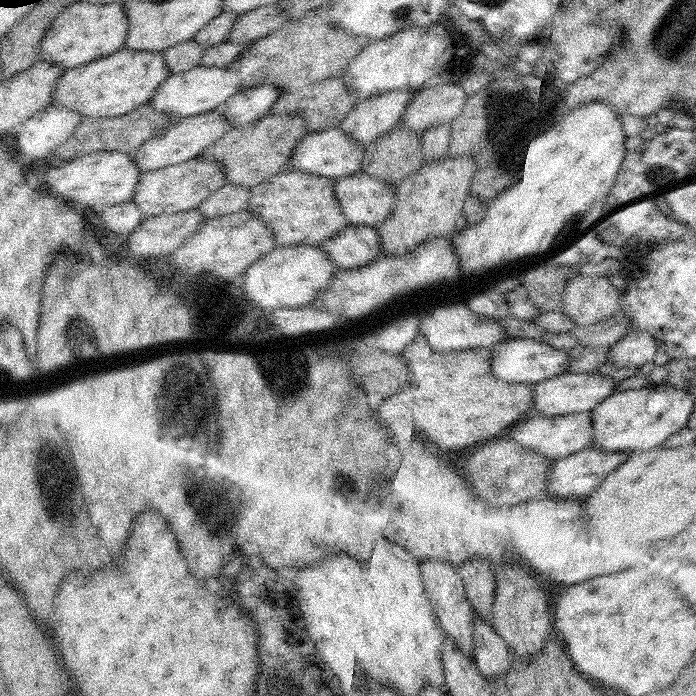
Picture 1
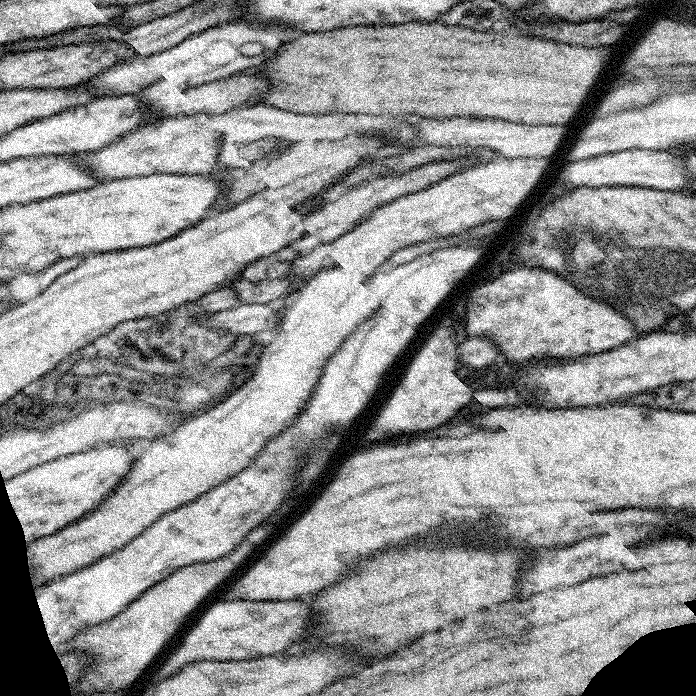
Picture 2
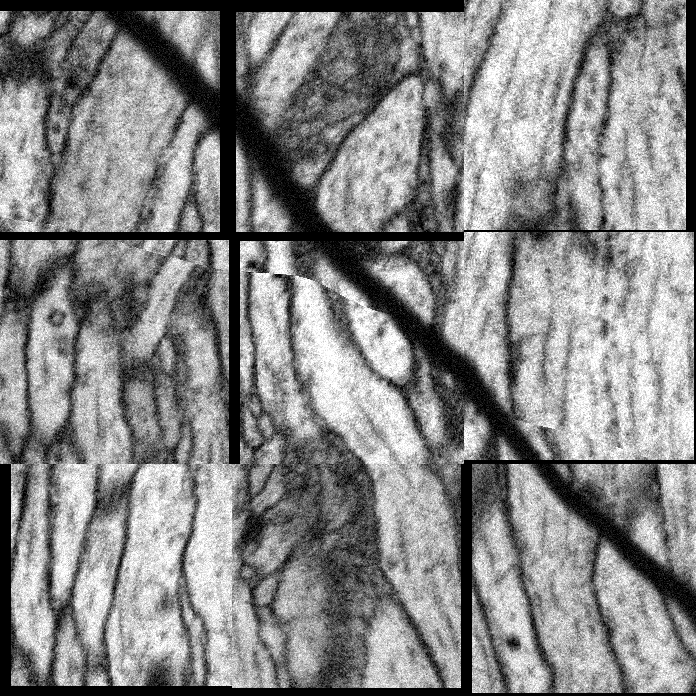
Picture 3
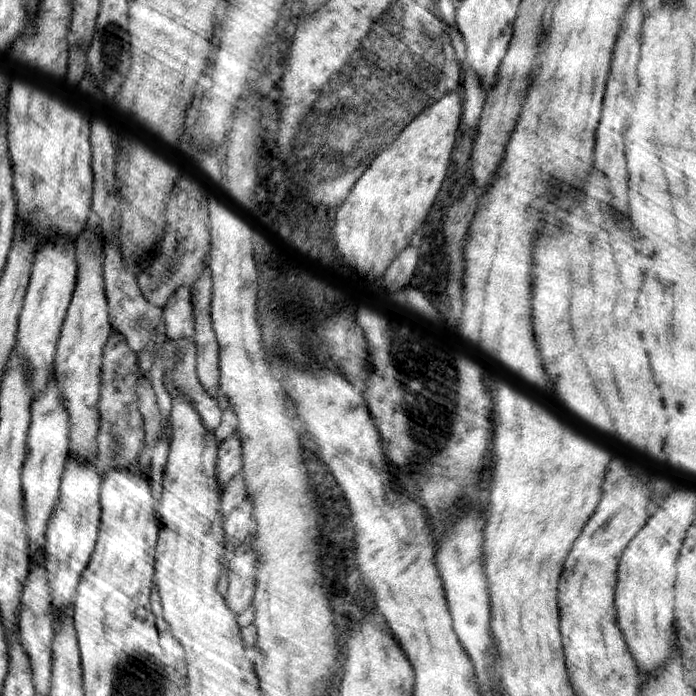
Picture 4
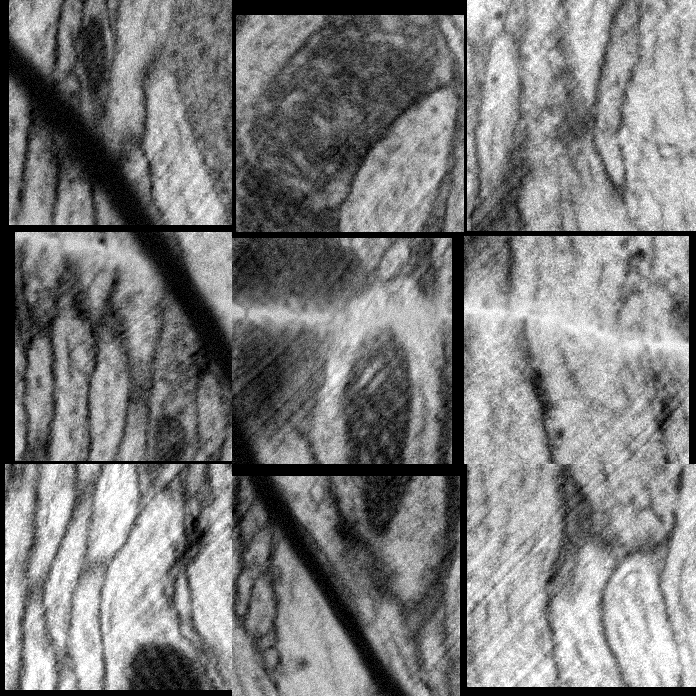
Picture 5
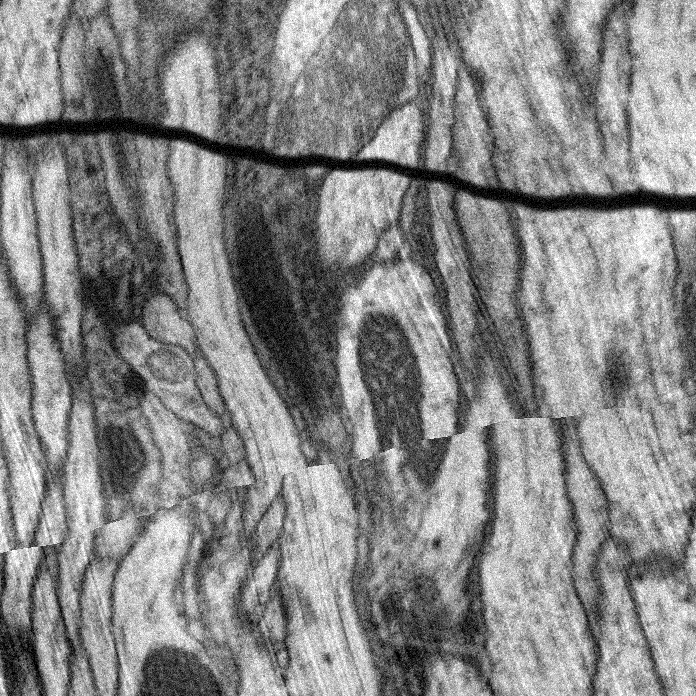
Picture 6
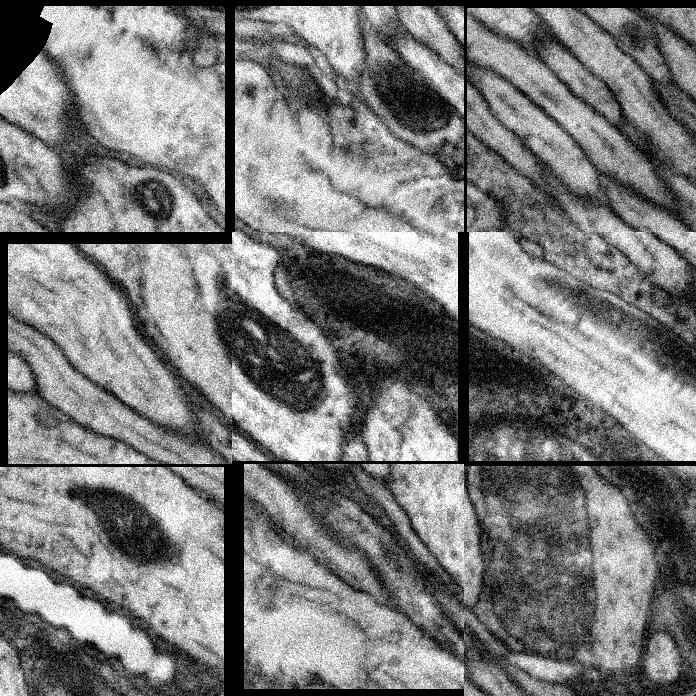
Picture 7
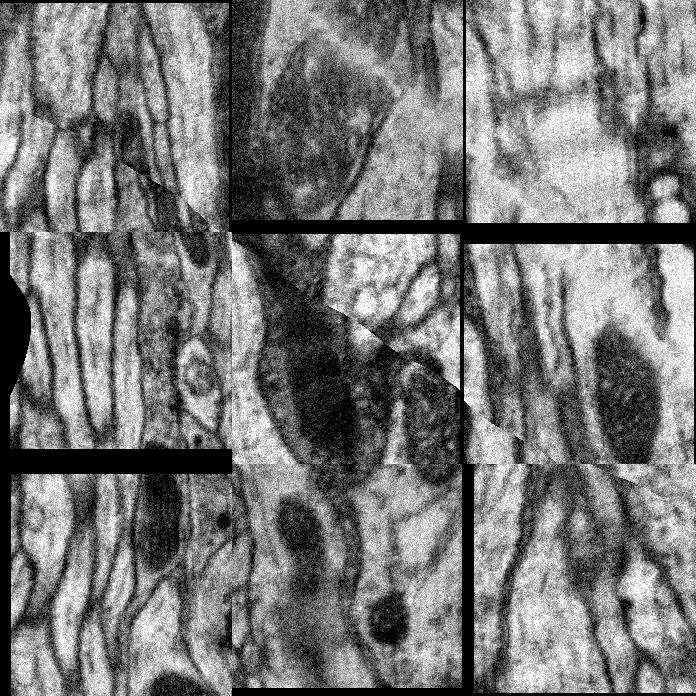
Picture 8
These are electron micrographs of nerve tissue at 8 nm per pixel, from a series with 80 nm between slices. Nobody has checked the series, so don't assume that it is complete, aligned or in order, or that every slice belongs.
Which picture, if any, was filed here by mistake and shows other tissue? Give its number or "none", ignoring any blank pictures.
1

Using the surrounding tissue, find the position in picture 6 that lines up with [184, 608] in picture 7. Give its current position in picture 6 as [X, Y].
[647, 273]

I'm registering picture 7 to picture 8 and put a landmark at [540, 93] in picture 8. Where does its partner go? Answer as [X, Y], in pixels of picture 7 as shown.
[388, 666]

